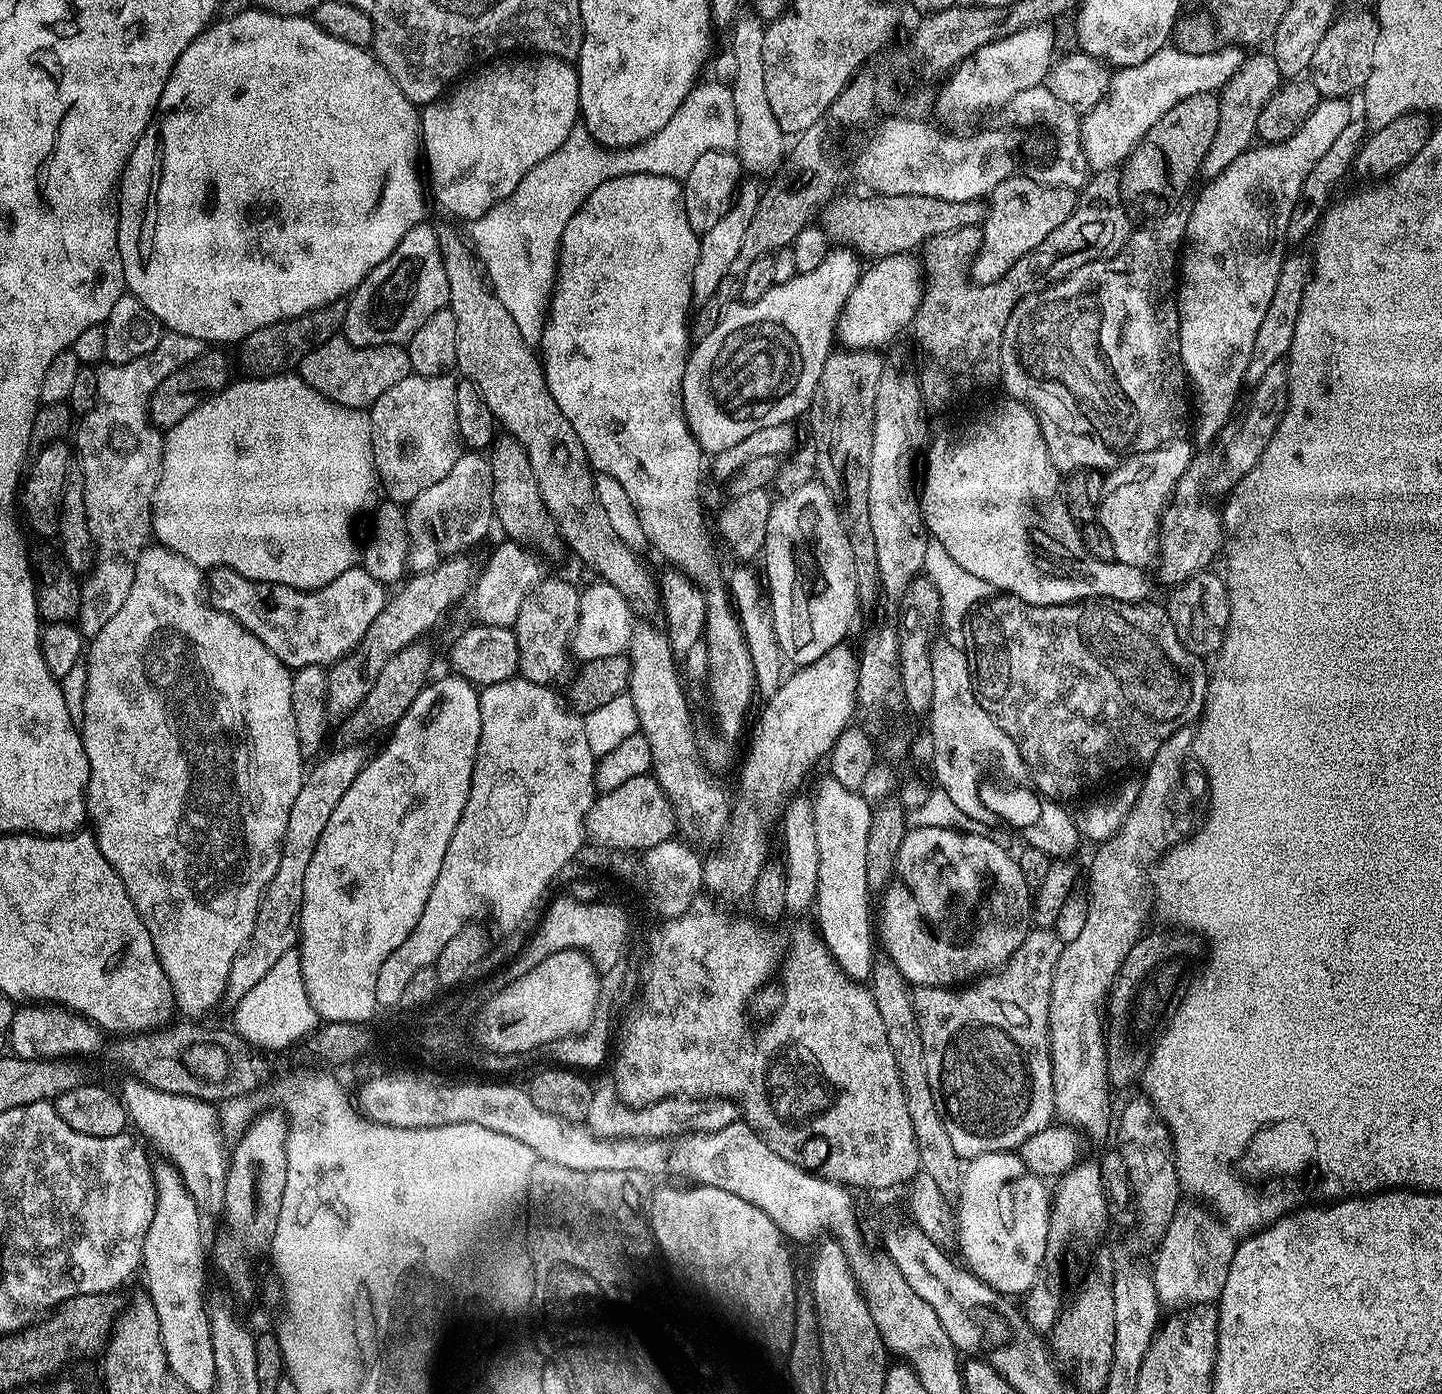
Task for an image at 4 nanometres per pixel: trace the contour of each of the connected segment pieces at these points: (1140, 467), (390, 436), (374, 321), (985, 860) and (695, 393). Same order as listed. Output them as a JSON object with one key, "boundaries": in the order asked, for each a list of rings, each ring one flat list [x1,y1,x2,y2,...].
{"boundaries":[[[1181,438,1179,440,1171,440,1169,444,1164,444,1163,447,1159,448,1154,452,1147,452,1133,455,1131,458,1125,459,1123,463,1121,463,1120,467,1109,471,1107,473,1108,478,1103,481,1103,493,1099,497,1098,503,1098,523,1100,527,1106,530,1106,534,1110,534,1110,543,1114,546,1114,554,1116,555,1115,563,1125,564,1126,566,1130,566,1131,568,1142,568,1147,569,1149,567,1148,564,1155,565,1158,560,1158,537,1161,535,1161,516,1165,512,1165,509,1168,507,1168,502,1172,496,1172,494,1176,491,1176,487,1174,486,1174,482,1180,478,1184,478,1189,475,1190,469,1188,468,1192,464,1192,448,1193,445,1189,443,1187,444,1187,439]],[[455,375,418,376,402,378,398,386,390,386,382,398,373,402,372,457,382,492,391,503,411,504,426,486,442,482,450,474,450,466,462,454,458,434,458,402]],[[421,222,412,227,398,242,394,254,386,258,367,278,356,287,355,292,347,297,348,309,342,335,354,346,359,348,373,348,374,346,386,346,387,344,407,345,408,339,417,332,438,310,448,307,450,298,450,286,446,278,446,270,442,266,442,254,440,253,440,240,436,237,435,227,428,222]],[[913,828,905,831,904,841,898,850,896,859,896,874,891,884,883,893,884,909,878,912,878,936,884,939,883,951,902,970,909,983,922,988,947,988,959,985,961,982,972,982,991,973,999,972,1007,964,1008,959,1022,946,1024,937,1029,931,1030,896,1023,882,1022,870,1019,869,1013,853,1004,852,1000,844,995,844,988,836,980,836,979,831,959,832,957,828]],[[833,247,828,256,822,258,822,266,818,266,818,270,799,273,794,278,790,278,790,282,785,284,773,284,772,288,766,290,766,294,762,294,762,298,758,298,753,304,737,302,723,309,716,327,710,329,709,332,703,333,699,337,700,341,697,344,695,341,694,347,688,353,686,370,682,378,682,388,684,390,684,417,688,422,689,431,695,436,696,443,700,445,701,453,715,454,726,450,728,446,734,446,735,443,741,442,756,430,763,430,766,427,778,426,779,424,792,424,796,422,799,416,801,419,807,413,812,406,814,390,818,386,818,378,822,378,822,366,826,366,826,358,834,351,834,341,838,336,838,325,842,310,846,306,854,286,860,281,862,271,860,261,862,261,861,257,851,247]]]}

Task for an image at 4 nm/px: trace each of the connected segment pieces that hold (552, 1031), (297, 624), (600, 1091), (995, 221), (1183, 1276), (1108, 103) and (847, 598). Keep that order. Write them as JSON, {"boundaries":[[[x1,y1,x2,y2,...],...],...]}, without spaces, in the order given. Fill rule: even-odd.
{"boundaries":[[[567,948,550,954,534,970,483,1001,478,1012,483,1047,498,1055,515,1057,516,1052,532,1052,555,1040,580,1036,588,1031,596,1017,600,979,601,973,588,953]],[[357,566,338,574,334,582,321,588,291,588,285,584,271,584,261,580,251,580,232,568,214,568,206,576,206,600,212,607,224,612,241,624,254,638,258,638,271,652,290,669,306,666,331,666,346,654,350,654,362,642,370,622,382,614,386,603,386,588,362,566]],[[611,1079,595,1081,592,1084,590,1110,586,1123,597,1136,638,1136,641,1138,659,1138,683,1133,685,1130,709,1132,722,1130,722,1126,730,1126,741,1119,742,1112,728,1098,685,1098,670,1096,659,1100,656,1104,633,1106,625,1103,616,1092,615,1083]],[[1028,174,1014,175,998,185,990,197,991,212,982,225,984,244,974,258,972,272,975,279,981,284,1003,280,1018,260,1035,253,1059,233,1062,224,1074,214,1077,199,1073,189,1046,186]],[[1187,1203,1184,1212,1170,1218,1166,1234,1159,1237,1158,1250,1151,1267,1155,1292,1162,1302,1213,1303,1220,1297,1232,1257,1238,1250,1238,1238,1226,1229,1223,1220,1207,1205]],[[1166,46,1150,54,1146,62,1138,62,1138,66,1119,69,1098,106,1080,122,1080,137,1089,165,1096,170,1123,165,1166,110,1174,110,1178,102,1199,92,1219,93,1243,67,1246,56,1240,52,1243,51,1233,46,1206,54,1186,54,1181,48]],[[819,482,809,483,807,488,789,492,775,501,772,520,768,523,762,561,766,577,766,596,770,601,772,629,783,659,792,666,803,666,822,658,826,650,845,643,852,628,852,619,858,609,854,554,850,550,850,538,842,526,840,509,828,487]]]}

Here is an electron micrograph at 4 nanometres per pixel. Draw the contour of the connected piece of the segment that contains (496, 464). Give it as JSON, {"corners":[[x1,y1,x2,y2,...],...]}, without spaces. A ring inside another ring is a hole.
{"corners":[[507,434,497,435,490,449,490,463,494,482,495,523,504,527,508,535,505,537,516,542,532,542,528,540,543,534,544,527,550,524,550,517,538,490,538,478,534,478,534,470,530,470,530,458,526,458,526,450,518,438]]}

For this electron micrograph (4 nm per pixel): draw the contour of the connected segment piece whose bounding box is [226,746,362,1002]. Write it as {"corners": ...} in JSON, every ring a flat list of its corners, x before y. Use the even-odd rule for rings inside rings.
{"corners":[[339,747,330,756,321,755,316,764,307,769,302,786,298,790,298,798,294,798,294,806,290,806,290,822,286,822,286,834,280,847,278,870,274,870,274,878,264,891,260,900,258,918,254,922,254,930,248,939,248,945,241,950,240,956,234,958,234,966,230,968,228,990,229,1001,241,1000,270,970,278,958,286,954,286,950,296,948,300,938,300,911,302,910,302,882,306,878,306,866,310,866,310,858,314,858,314,846,318,846,318,838,322,830,326,830,326,822,342,799,342,794,354,782,362,767,362,759,355,747]]}

